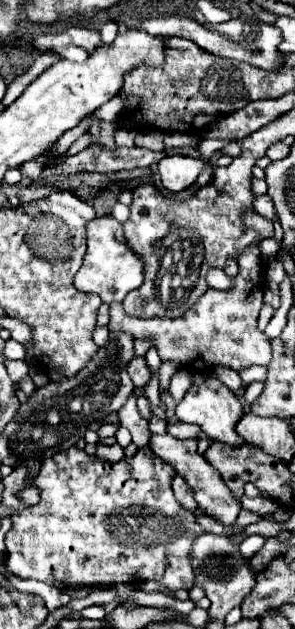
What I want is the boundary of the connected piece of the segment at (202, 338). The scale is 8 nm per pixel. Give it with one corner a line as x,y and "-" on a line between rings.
251,244
247,252
237,258
239,272
231,278
231,288
227,292
207,290
193,308
189,308
179,318
133,318
127,316
121,302
111,304
111,322
109,330
131,332
135,338
153,336
155,348
159,350
161,360
177,360
181,364
193,364
197,360
207,366
229,366
241,370
252,365
267,366
272,358
271,340
267,334
257,328
259,310
263,308
265,292
265,262
261,260
259,244

